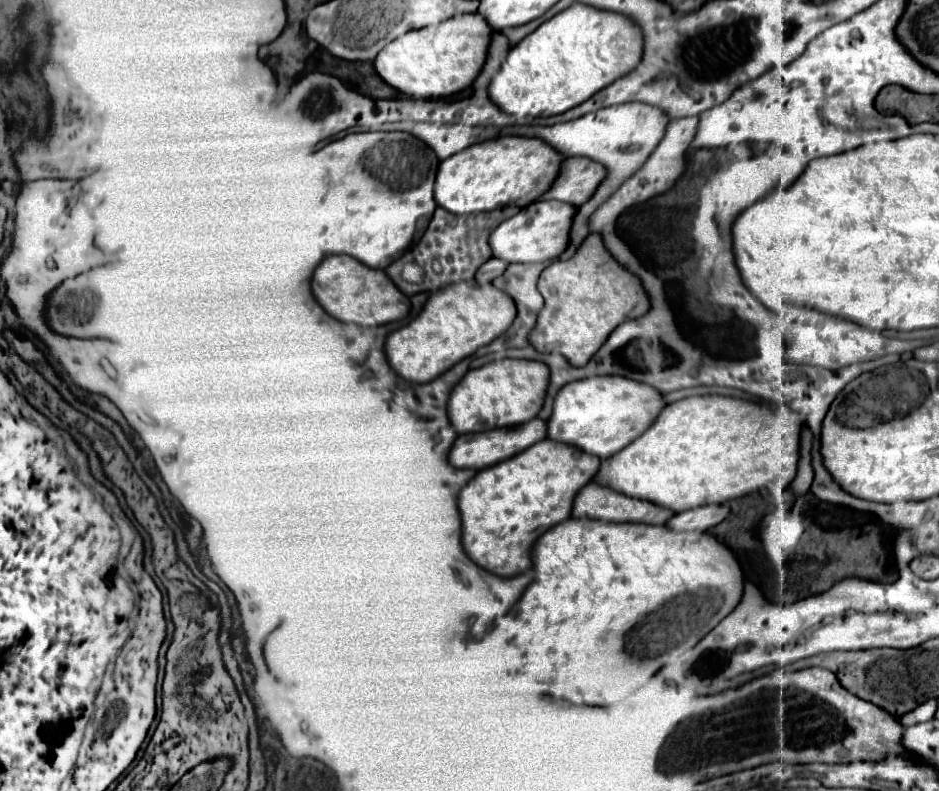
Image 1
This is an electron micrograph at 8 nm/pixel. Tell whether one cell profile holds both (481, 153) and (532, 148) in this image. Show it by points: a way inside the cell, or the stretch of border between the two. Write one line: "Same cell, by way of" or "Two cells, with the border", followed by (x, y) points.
Same cell, by way of (509, 154)

